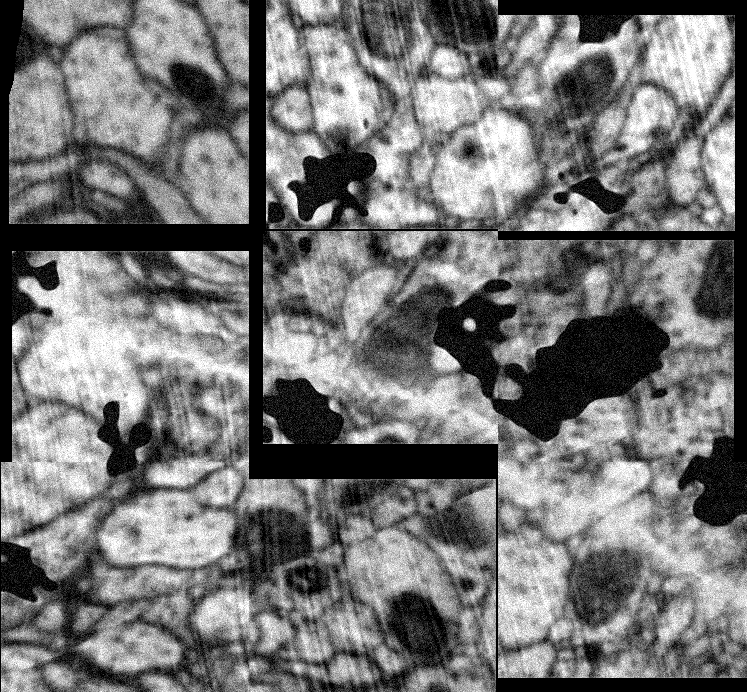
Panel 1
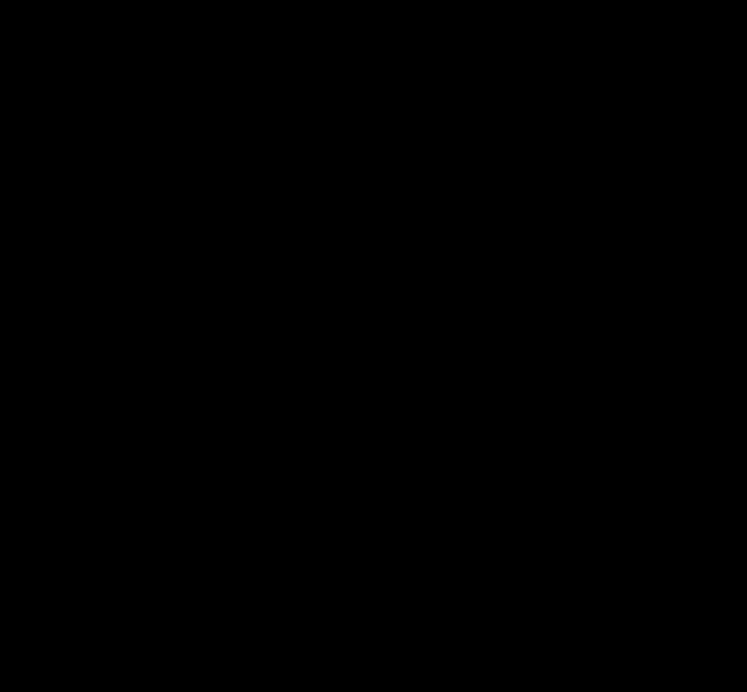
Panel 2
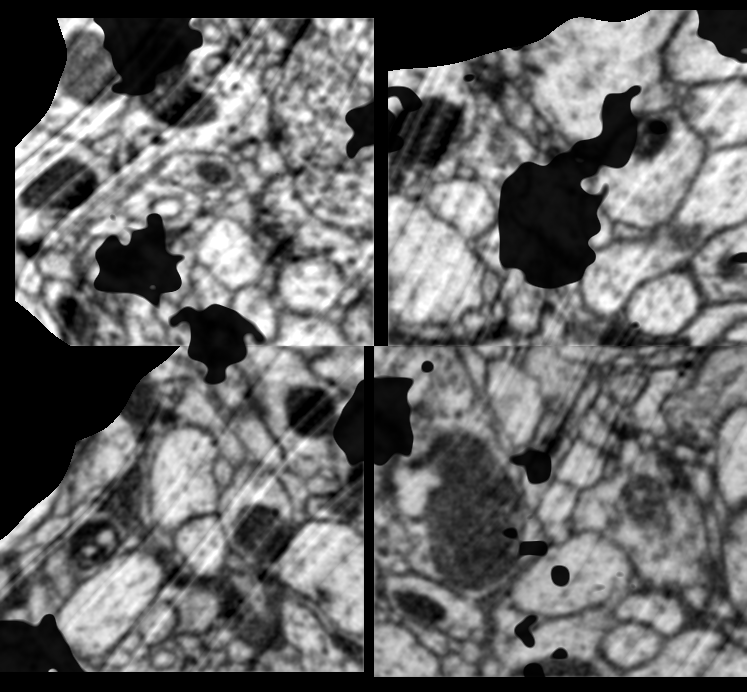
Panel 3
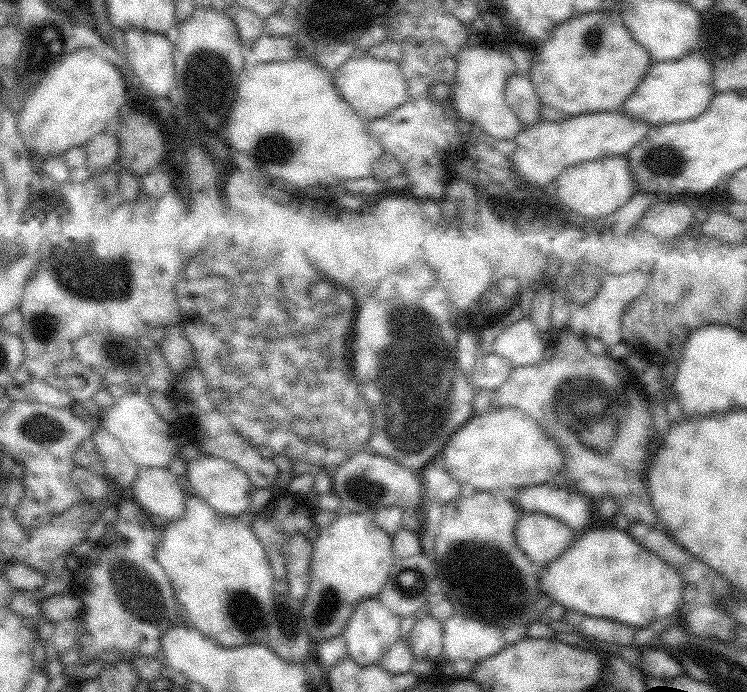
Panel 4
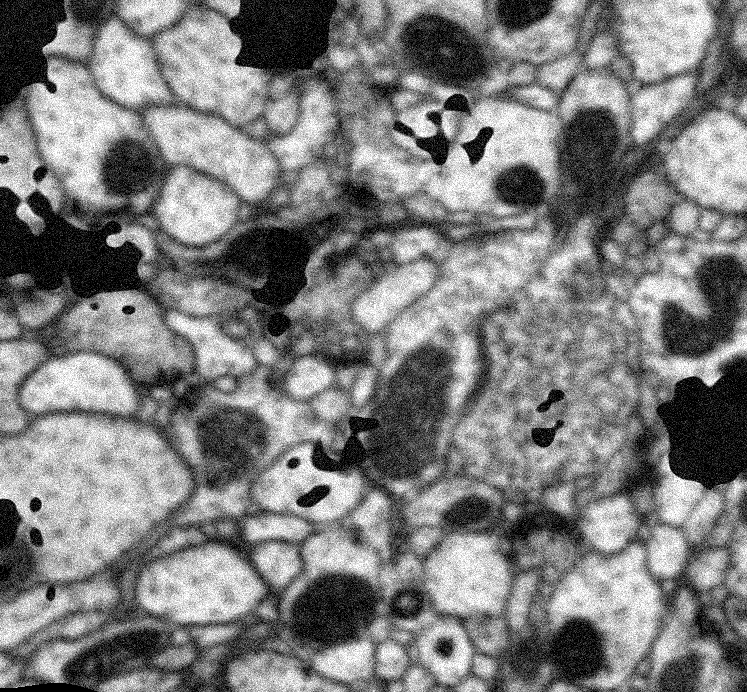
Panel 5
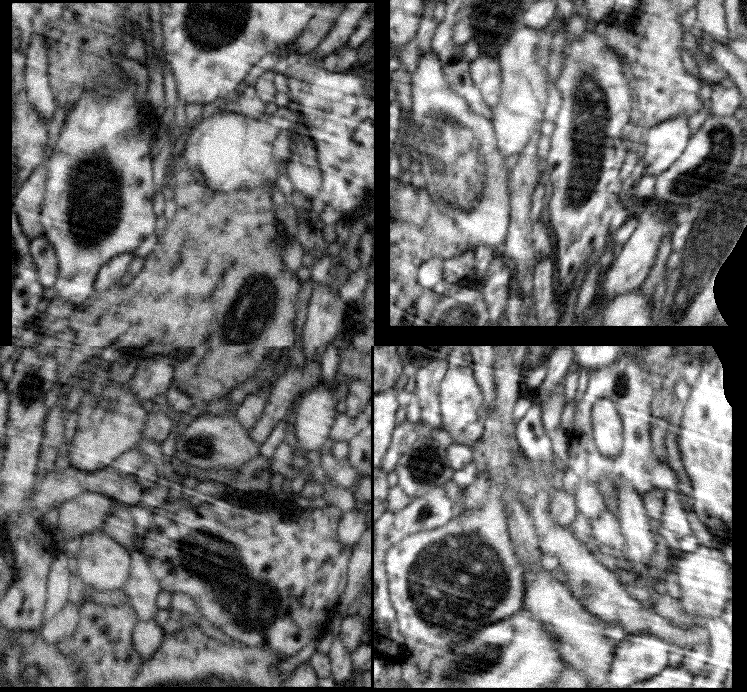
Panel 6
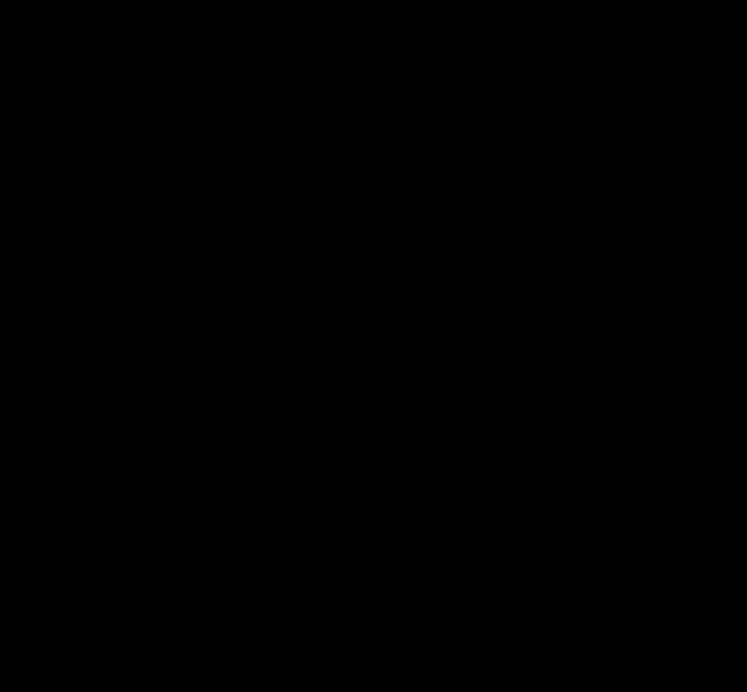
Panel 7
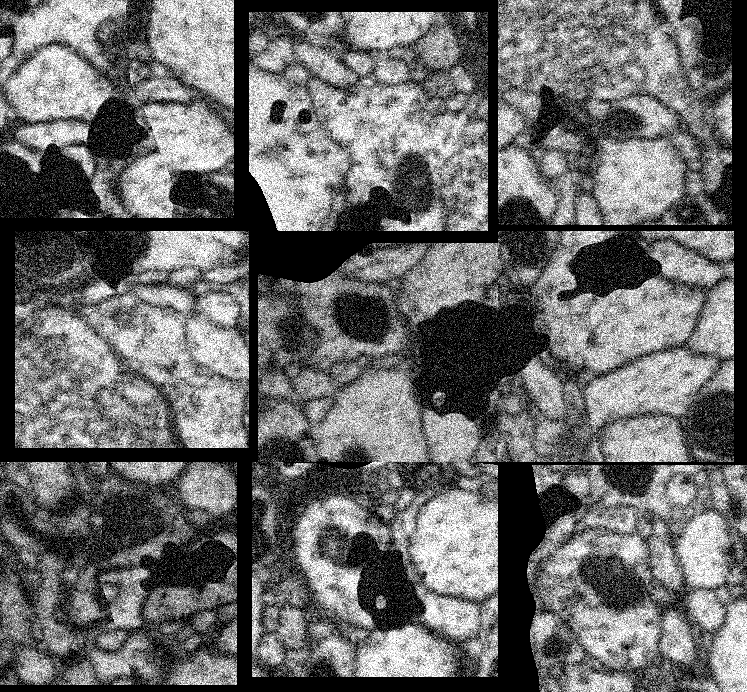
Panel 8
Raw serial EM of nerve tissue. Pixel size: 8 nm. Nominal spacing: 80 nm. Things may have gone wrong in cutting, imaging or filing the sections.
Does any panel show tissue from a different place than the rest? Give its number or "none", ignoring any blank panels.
6

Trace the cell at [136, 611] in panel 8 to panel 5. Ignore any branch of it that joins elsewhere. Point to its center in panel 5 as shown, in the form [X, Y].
[216, 354]

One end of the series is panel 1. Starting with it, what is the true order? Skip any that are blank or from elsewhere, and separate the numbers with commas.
1, 3, 4, 5, 8

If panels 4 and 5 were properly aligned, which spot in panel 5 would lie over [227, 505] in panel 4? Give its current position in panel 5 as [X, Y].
[604, 548]

